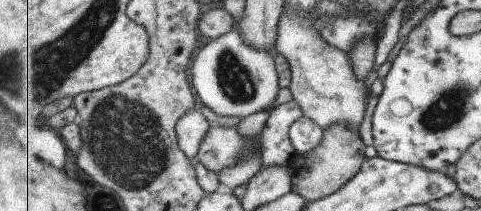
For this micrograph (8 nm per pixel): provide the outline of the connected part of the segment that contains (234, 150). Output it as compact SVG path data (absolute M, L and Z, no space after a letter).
M211 127L205 135L199 154L199 162L209 169L219 173L227 167L234 166L246 152L262 151L261 136L259 133L255 139L242 137L233 127Z

